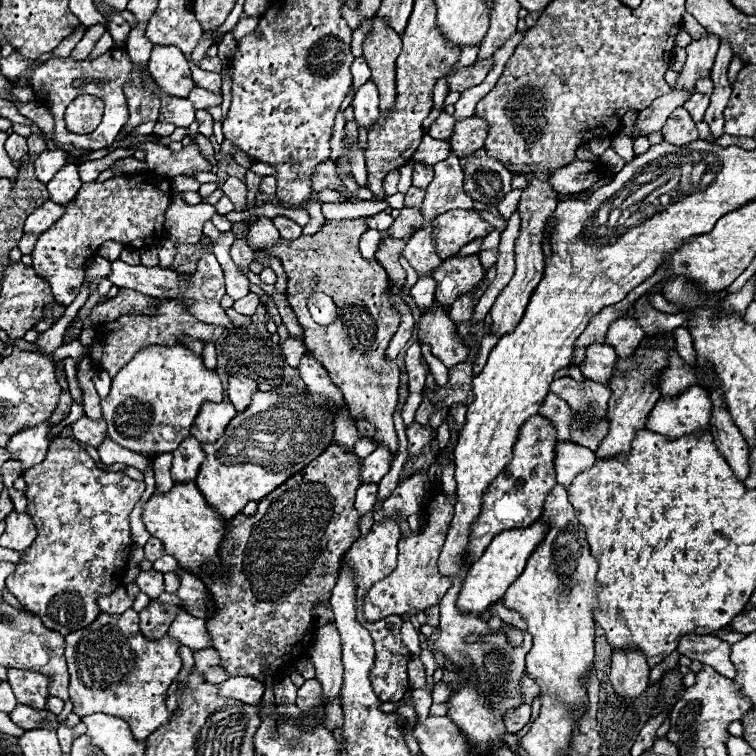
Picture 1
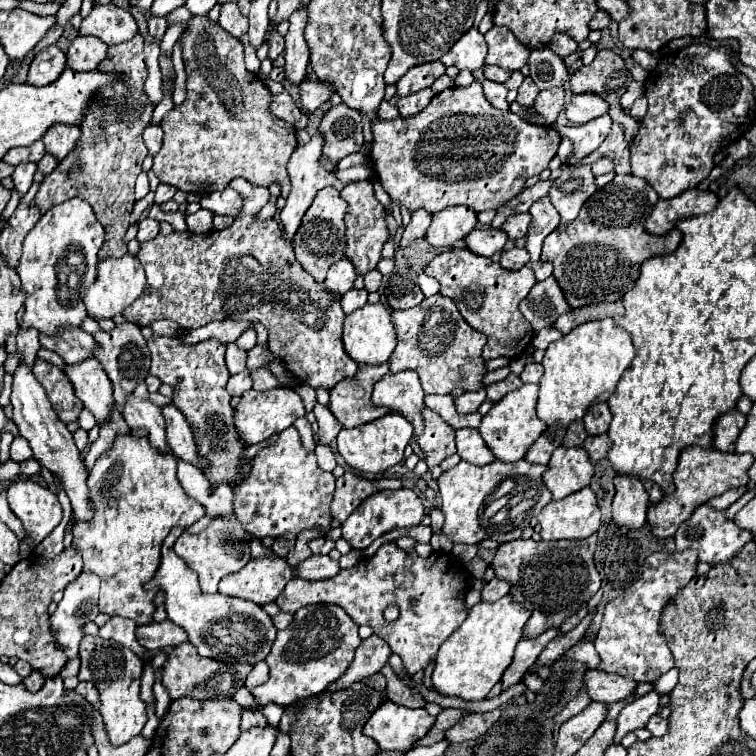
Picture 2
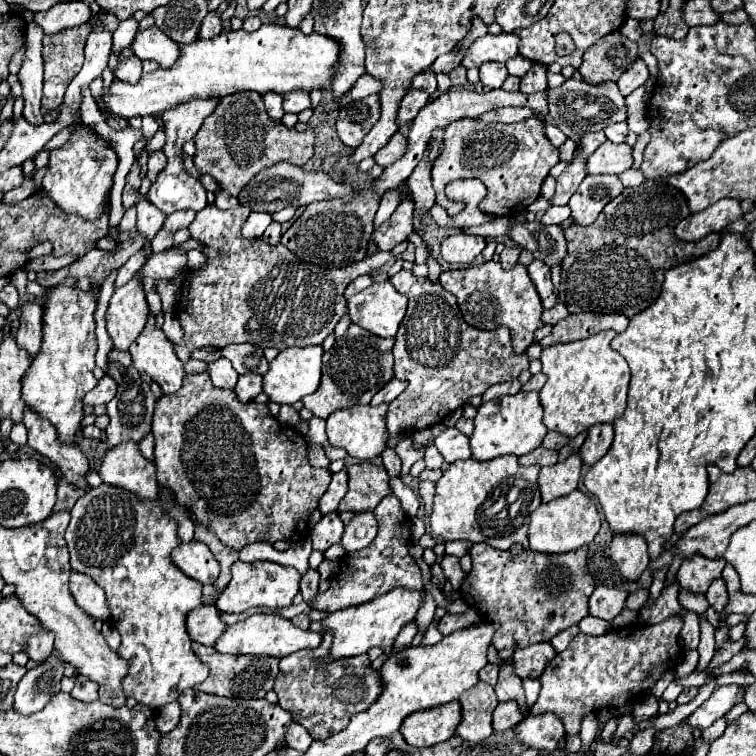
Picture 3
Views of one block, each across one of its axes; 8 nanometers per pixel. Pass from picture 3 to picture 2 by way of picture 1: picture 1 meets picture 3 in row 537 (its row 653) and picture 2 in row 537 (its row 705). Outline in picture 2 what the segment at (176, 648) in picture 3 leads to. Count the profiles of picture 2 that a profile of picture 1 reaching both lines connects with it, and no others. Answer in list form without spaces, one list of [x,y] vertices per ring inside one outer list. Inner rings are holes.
[[[130,434],[120,436],[110,452],[100,456],[100,462],[90,470],[88,490],[94,516],[88,522],[76,522],[72,548],[80,552],[84,572],[98,574],[102,580],[98,608],[108,616],[130,618],[138,626],[152,624],[156,612],[154,596],[158,590],[146,590],[144,584],[150,582],[160,568],[160,546],[174,526],[188,528],[198,522],[204,516],[204,506],[196,504],[196,500],[188,500],[188,496],[180,492],[180,484],[176,484],[176,460],[172,460],[172,456],[160,456],[150,448],[148,438],[134,438]]]

